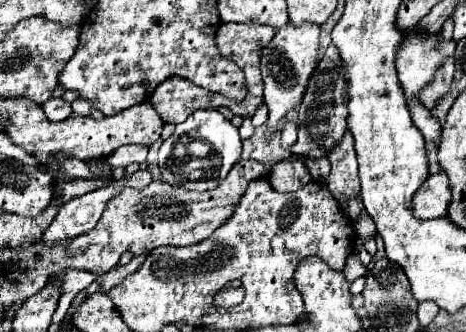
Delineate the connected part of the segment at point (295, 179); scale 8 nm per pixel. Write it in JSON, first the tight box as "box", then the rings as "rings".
{"box":[268,159,312,191],"rings":[[[300,159],[276,161],[268,175],[268,183],[276,191],[296,191],[298,187],[302,187],[304,183],[310,183],[310,181],[312,181],[312,177]]]}

